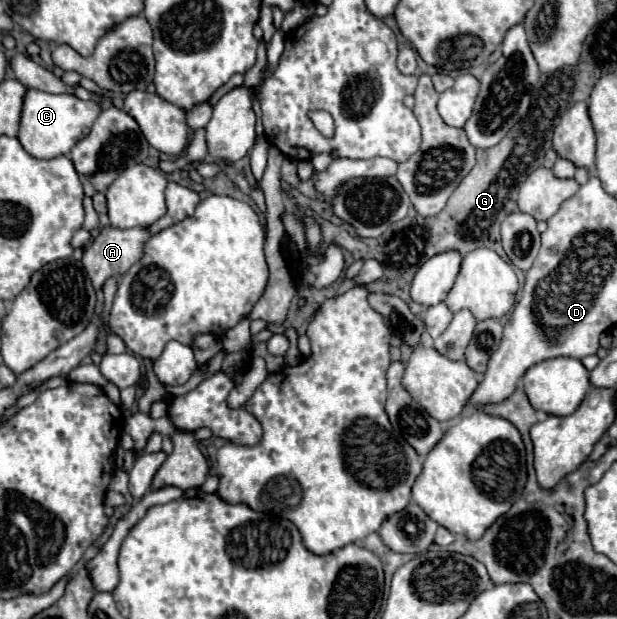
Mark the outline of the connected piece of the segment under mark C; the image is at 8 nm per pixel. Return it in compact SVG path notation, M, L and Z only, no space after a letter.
M28 89L22 105L22 119L18 141L36 159L54 159L68 155L70 149L90 133L92 123L100 115L100 105L94 101L82 101L76 95L50 95L44 91Z

